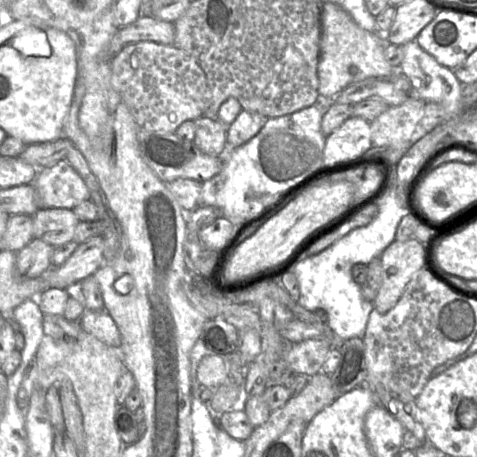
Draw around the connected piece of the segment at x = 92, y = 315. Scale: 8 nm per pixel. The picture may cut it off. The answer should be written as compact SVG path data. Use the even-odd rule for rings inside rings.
M86 310L79 323L83 331L90 333L111 347L121 347L121 336L114 320L107 311Z

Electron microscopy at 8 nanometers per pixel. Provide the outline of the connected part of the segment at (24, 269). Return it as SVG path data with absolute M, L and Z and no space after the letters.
M33 238L23 249L16 253L17 272L26 278L37 278L51 267L54 247Z

